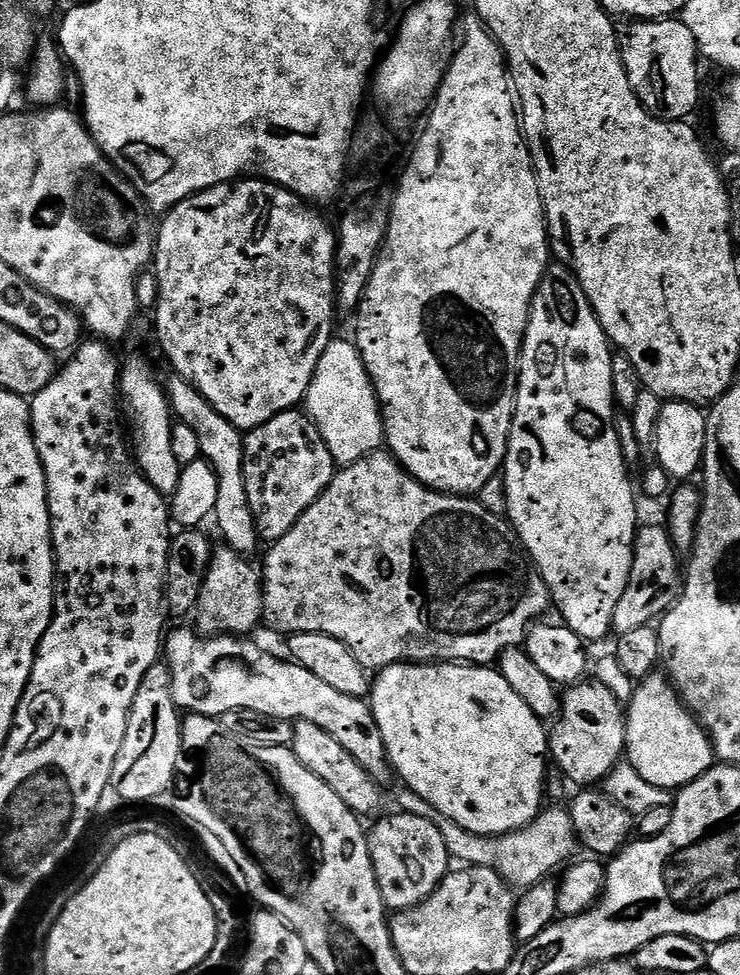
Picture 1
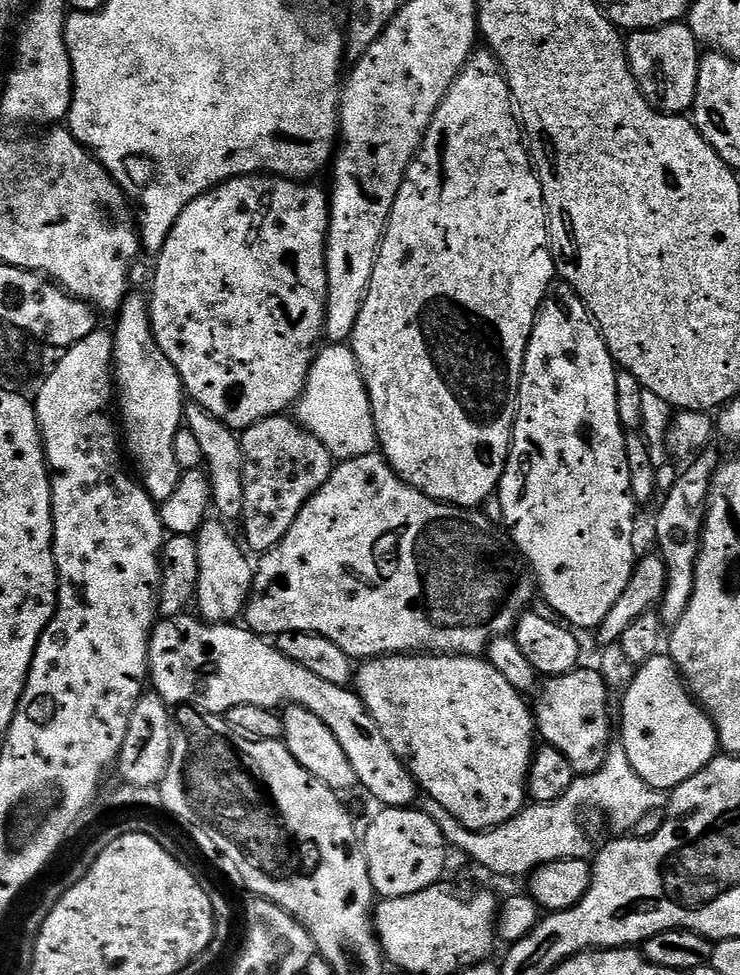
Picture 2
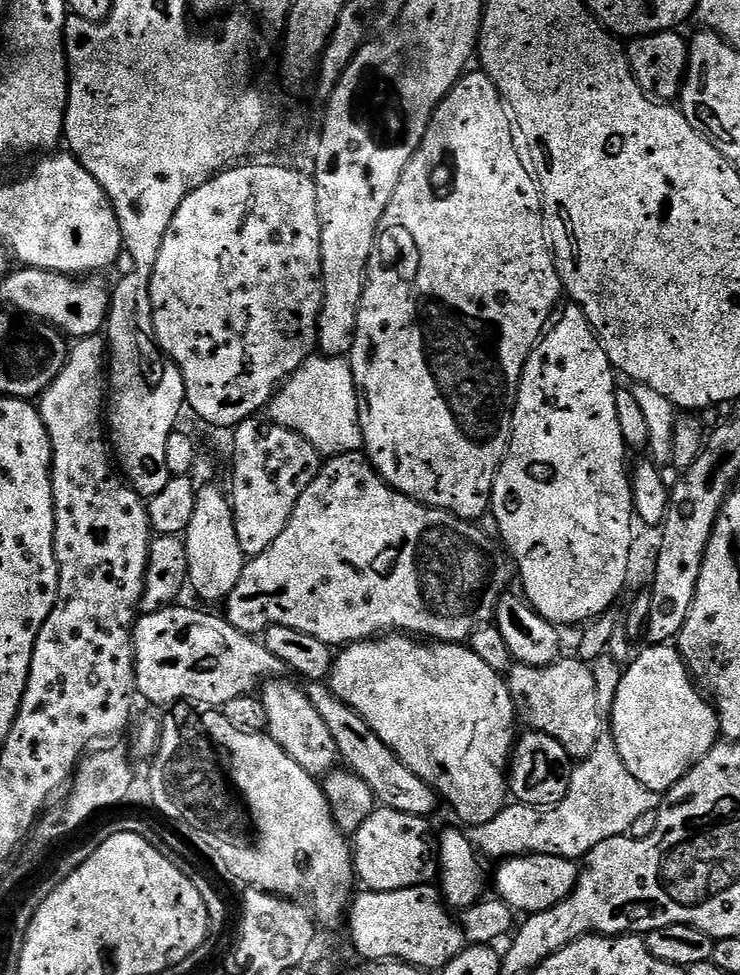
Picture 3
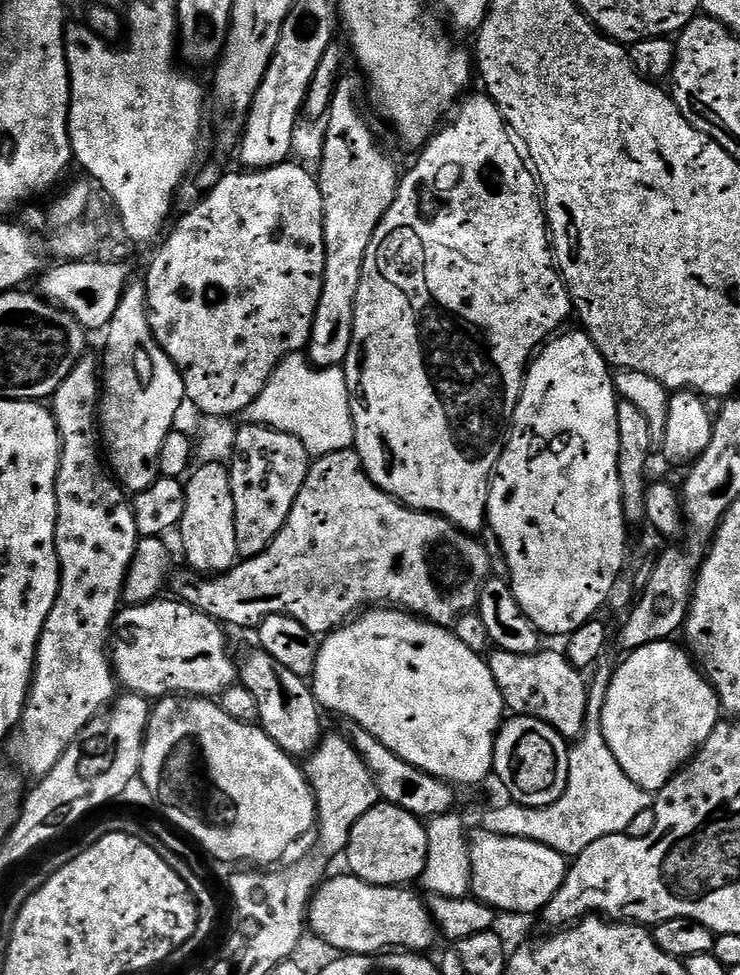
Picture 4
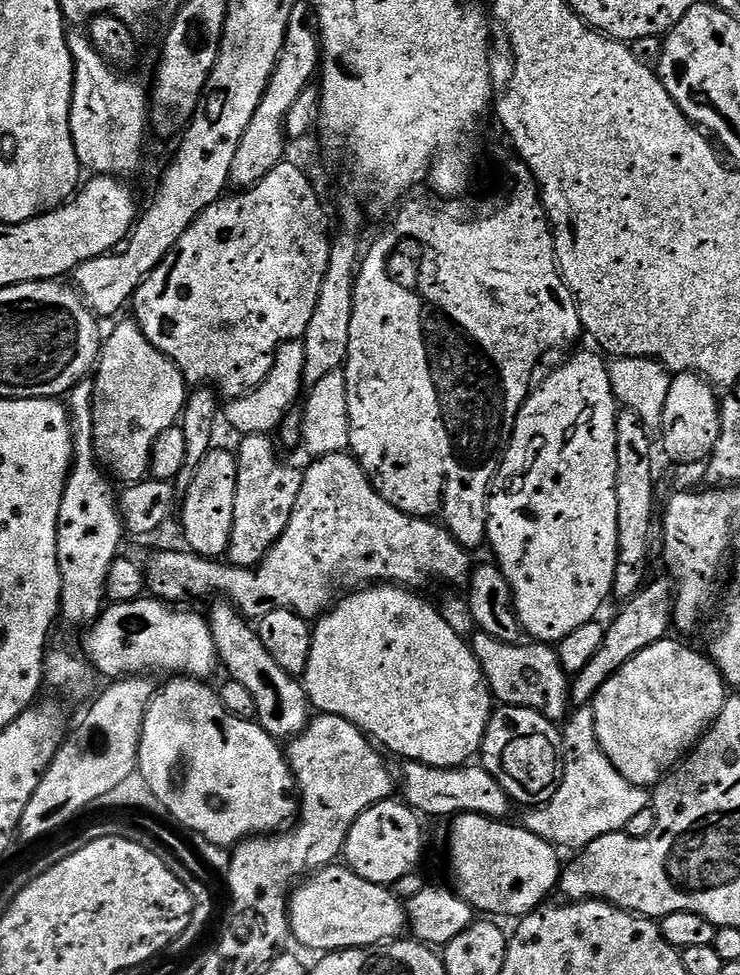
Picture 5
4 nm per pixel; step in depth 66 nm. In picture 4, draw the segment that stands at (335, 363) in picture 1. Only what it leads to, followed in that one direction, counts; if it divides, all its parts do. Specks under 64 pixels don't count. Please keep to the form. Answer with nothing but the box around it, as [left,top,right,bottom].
[242,352,356,458]

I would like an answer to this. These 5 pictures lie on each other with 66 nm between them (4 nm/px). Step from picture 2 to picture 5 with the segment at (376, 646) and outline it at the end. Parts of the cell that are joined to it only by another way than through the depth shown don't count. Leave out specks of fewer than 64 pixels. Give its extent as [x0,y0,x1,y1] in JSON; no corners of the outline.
[146,451,474,622]

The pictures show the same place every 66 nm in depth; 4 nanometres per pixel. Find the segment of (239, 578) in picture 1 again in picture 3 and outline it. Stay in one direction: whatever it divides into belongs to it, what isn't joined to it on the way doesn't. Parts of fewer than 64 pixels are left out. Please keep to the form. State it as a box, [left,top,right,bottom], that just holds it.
[182,482,246,606]

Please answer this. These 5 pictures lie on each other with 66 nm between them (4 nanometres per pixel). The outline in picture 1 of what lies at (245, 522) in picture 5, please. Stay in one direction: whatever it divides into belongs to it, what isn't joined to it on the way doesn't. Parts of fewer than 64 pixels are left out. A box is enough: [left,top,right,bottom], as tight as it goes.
[244,411,338,541]

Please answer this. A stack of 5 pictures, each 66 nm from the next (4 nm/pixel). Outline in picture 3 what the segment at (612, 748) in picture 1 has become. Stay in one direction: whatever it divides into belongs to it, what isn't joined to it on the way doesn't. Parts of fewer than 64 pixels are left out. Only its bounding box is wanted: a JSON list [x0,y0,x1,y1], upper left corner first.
[506,658,600,762]

